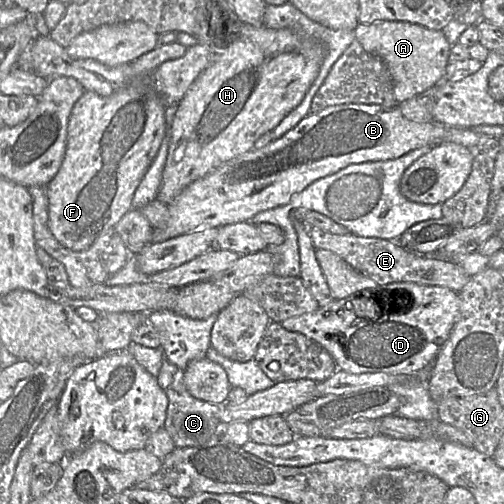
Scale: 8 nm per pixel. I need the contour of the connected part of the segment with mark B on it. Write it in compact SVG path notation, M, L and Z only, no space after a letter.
M396 101L393 106L355 103L330 106L317 113L310 113L280 138L234 157L188 185L168 205L169 220L165 228L154 228L152 243L163 242L203 228L250 222L257 213L287 204L294 194L303 191L311 183L337 173L351 164L393 160L414 149L445 142L474 147L478 144L480 135L471 129L450 127L435 121L411 121L404 117Z

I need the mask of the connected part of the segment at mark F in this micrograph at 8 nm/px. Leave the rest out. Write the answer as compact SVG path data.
M151 79L150 85L126 86L116 90L114 93L106 97L100 96L91 91L84 91L83 95L77 100L73 106L68 121L66 150L63 161L56 175L46 186L46 194L48 198L48 227L52 235L61 245L72 251L84 251L88 249L98 237L104 235L109 230L114 230L114 226L123 215L133 208L132 200L134 193L156 156L165 134L166 106L167 105L164 104L155 90Z

